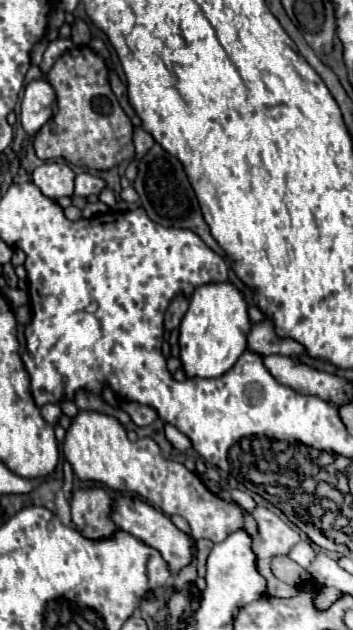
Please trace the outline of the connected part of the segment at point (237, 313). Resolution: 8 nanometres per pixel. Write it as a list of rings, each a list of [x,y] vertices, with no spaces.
[[[230,280],[198,286],[180,324],[180,360],[186,374],[200,378],[222,376],[246,352],[250,326],[244,294]]]

